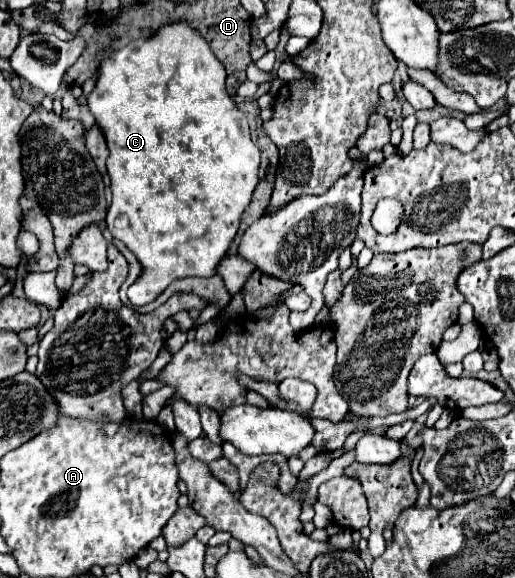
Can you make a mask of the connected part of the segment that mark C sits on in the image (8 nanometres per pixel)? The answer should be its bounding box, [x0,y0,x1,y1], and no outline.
[87,18,259,306]

